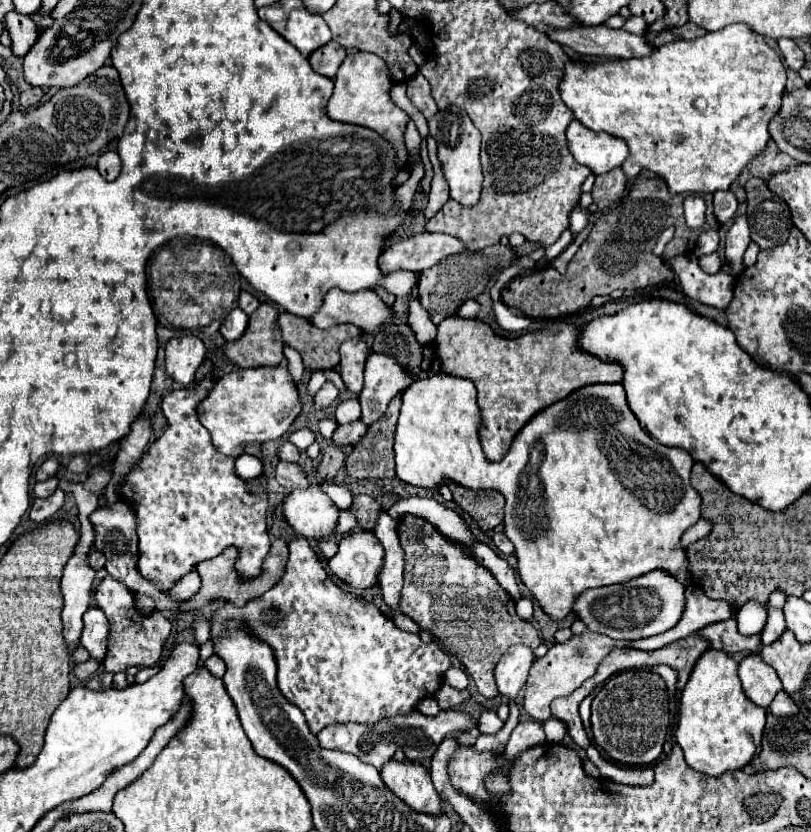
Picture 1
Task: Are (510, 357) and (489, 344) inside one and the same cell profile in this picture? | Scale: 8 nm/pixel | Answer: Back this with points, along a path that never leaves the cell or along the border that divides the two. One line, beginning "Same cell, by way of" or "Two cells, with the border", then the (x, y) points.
Same cell, by way of (500, 351)

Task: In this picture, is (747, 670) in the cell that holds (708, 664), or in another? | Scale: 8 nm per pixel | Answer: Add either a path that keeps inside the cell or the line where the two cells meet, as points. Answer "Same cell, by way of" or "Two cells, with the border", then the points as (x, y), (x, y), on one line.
Two cells, with the border (738, 663), (737, 673), (746, 696), (754, 704), (767, 709)

